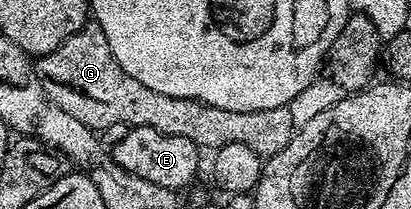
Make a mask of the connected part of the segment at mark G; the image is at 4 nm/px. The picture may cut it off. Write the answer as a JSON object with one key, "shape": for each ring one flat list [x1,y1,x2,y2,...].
{"shape":[[95,23,85,25,54,51,43,54,35,67,48,98,58,103,66,115,74,115,74,119,97,131,110,127,110,123,154,127,163,133,182,135,208,151,221,149,226,143,242,143,260,158,267,159,282,151,298,129,286,105,262,111,226,111,205,101,142,87,138,79,122,71,110,51,110,43,106,43,106,35,102,35,100,26]]}

